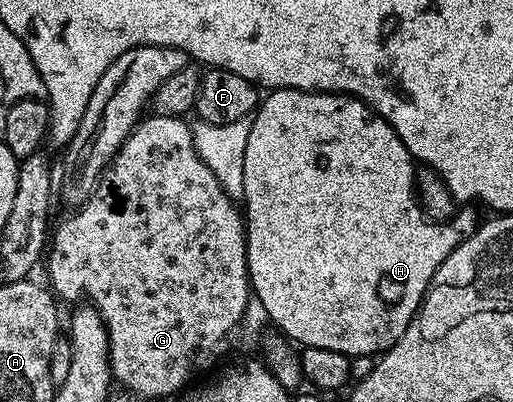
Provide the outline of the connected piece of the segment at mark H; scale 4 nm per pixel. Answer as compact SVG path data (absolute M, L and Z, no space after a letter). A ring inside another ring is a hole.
M273 89L270 90L260 100L253 116L250 118L251 126L249 127L249 140L245 143L245 183L243 184L242 204L245 206L245 228L247 230L247 280L251 282L251 292L254 297L261 299L261 307L265 307L268 322L272 326L276 325L278 332L282 336L290 339L299 347L325 347L325 351L341 351L346 357L354 358L357 356L379 355L397 343L397 339L401 339L401 335L405 331L405 327L409 327L411 318L415 312L419 310L419 306L423 303L423 296L427 293L427 287L431 284L433 275L437 271L437 267L441 267L441 263L445 263L447 256L463 242L466 237L473 235L477 226L480 224L481 217L474 213L474 208L460 212L458 215L451 217L450 220L432 221L423 210L423 206L417 203L416 190L416 170L411 170L413 166L413 158L409 150L405 147L405 143L401 143L401 139L397 135L397 131L393 131L393 127L383 117L378 117L376 113L367 108L365 102L359 100L354 95L346 93L316 93L314 89Z

